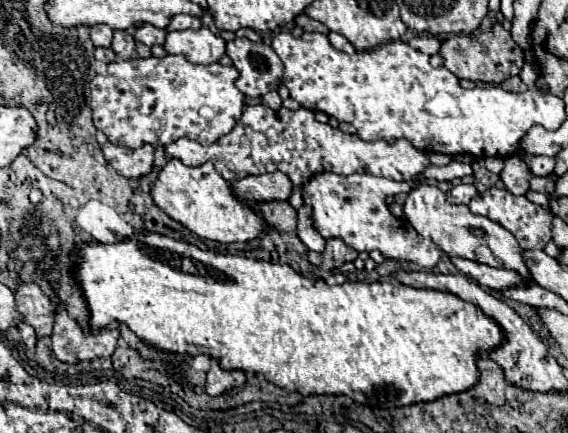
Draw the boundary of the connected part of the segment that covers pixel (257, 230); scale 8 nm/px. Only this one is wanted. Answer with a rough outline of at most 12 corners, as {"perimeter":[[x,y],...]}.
{"perimeter":[[169,159],[153,201],[203,239],[265,233],[213,163]]}

